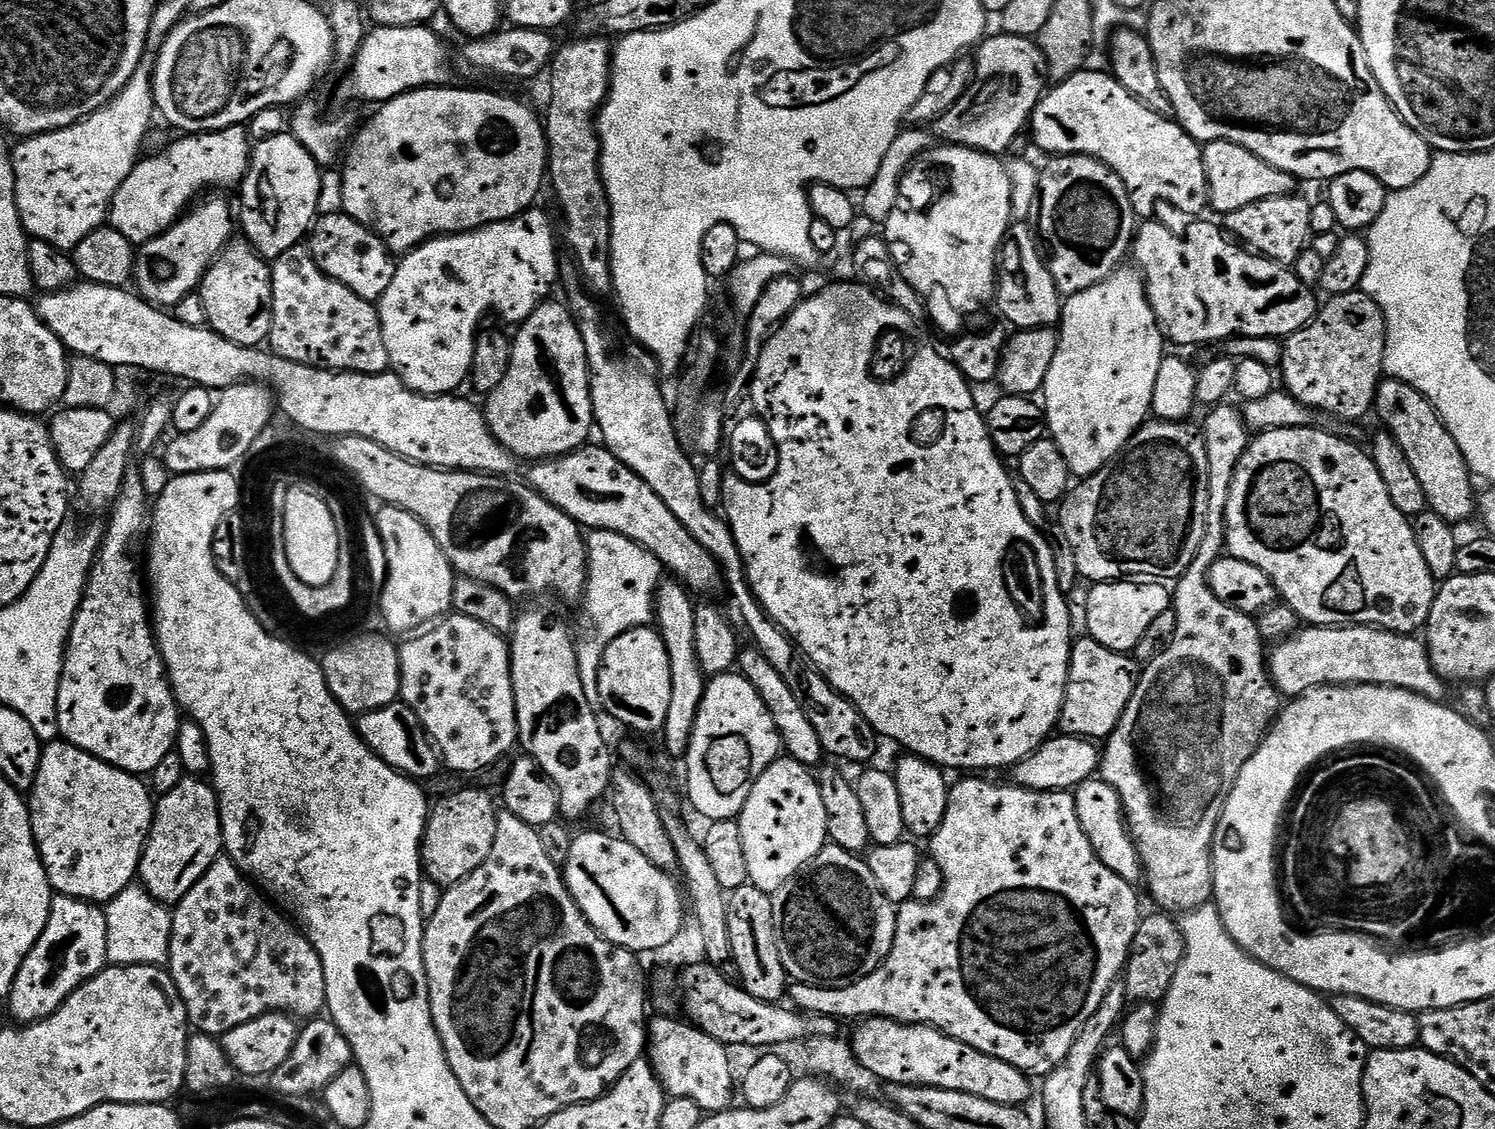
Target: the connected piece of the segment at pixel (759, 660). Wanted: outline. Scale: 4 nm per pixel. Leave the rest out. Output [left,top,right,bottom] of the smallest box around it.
[738,646,826,769]

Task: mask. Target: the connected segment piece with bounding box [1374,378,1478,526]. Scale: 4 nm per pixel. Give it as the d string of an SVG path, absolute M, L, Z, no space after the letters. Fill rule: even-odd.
M1384 378L1376 391L1374 412L1380 415L1384 423L1381 425L1396 439L1402 454L1410 458L1410 466L1414 466L1414 474L1418 482L1422 482L1428 508L1453 526L1459 525L1459 520L1468 520L1474 516L1478 508L1478 492L1472 489L1473 473L1464 461L1458 442L1454 442L1446 430L1432 403L1406 382Z

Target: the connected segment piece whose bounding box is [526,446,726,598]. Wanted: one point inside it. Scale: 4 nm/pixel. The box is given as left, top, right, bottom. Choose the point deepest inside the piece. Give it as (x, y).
(589, 485)

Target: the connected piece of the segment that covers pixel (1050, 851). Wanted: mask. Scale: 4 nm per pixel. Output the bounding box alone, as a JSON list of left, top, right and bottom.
[790,780,1142,1078]

